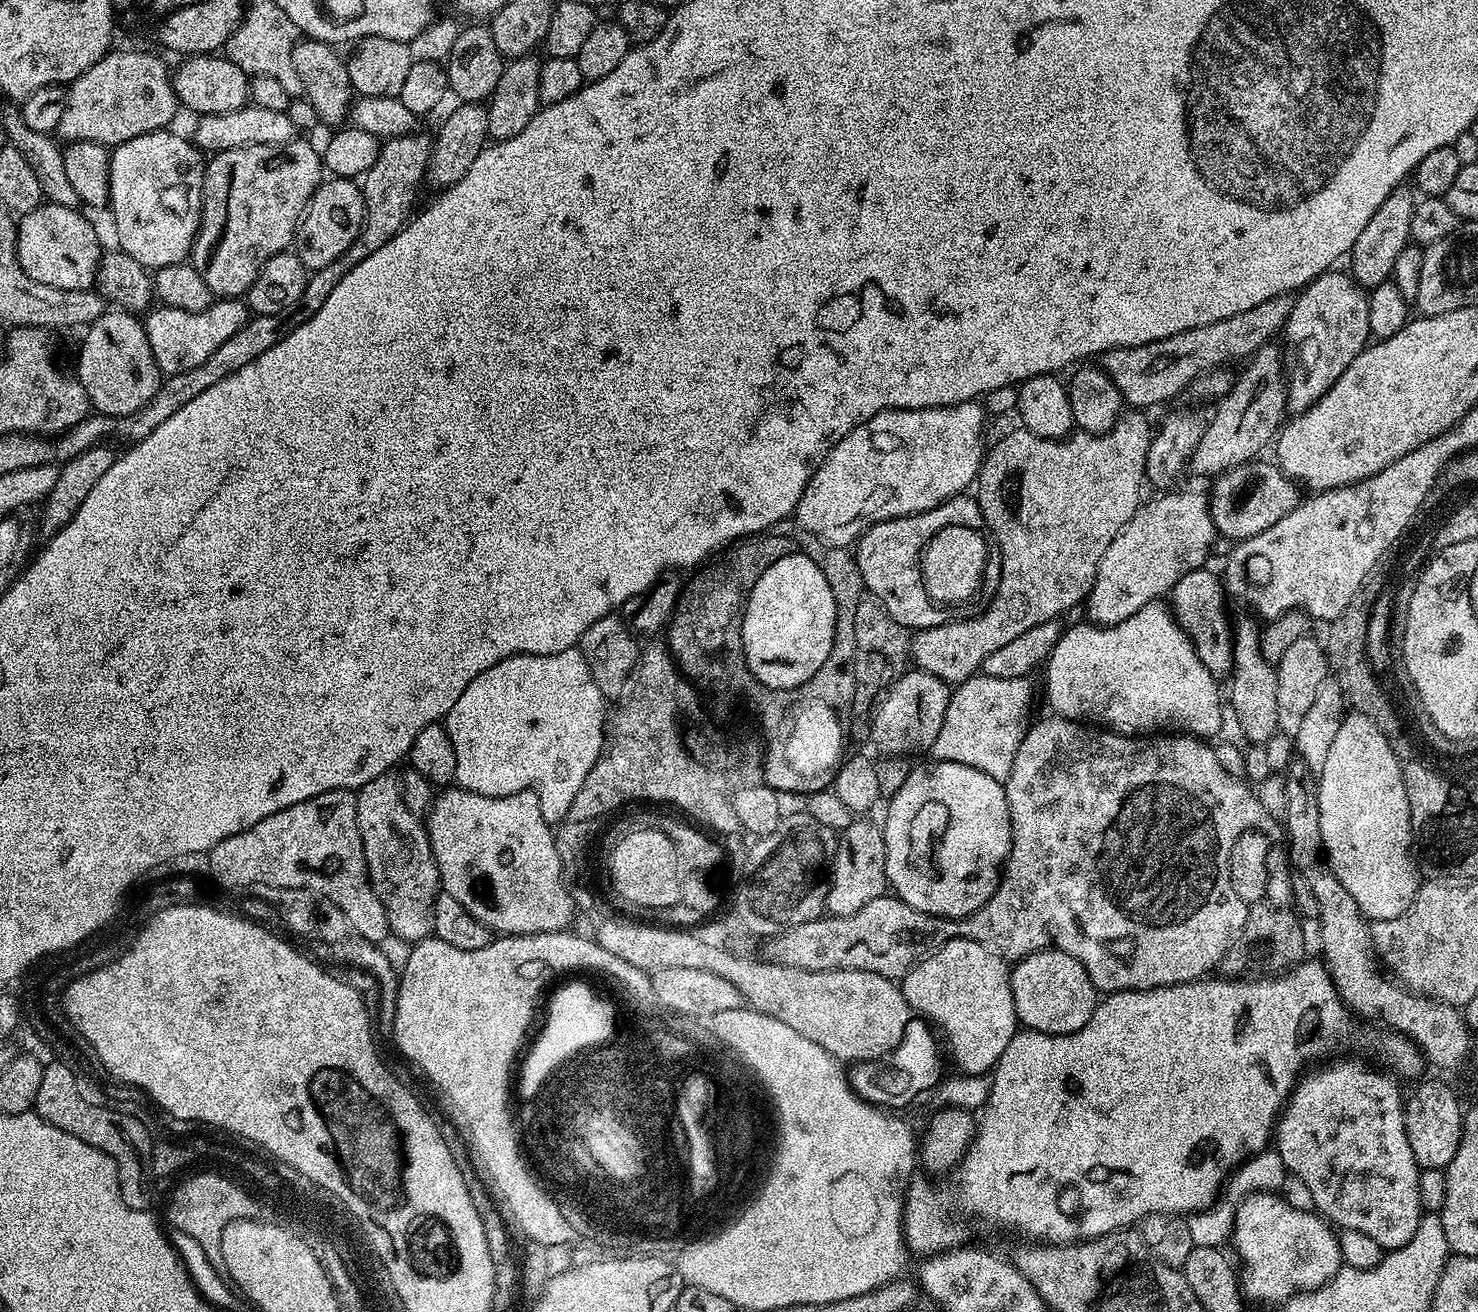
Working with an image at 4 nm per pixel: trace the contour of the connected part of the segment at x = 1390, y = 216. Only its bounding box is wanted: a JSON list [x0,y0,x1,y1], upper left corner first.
[1350,186,1417,290]

